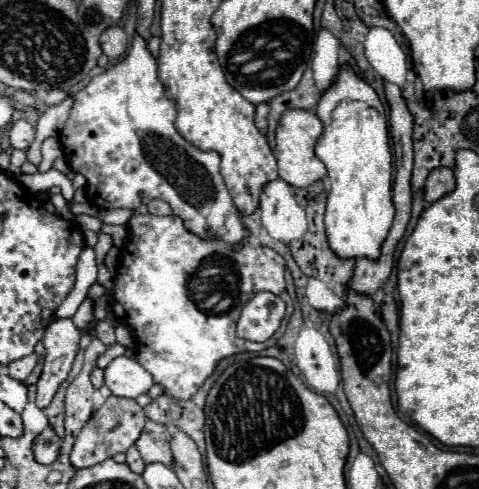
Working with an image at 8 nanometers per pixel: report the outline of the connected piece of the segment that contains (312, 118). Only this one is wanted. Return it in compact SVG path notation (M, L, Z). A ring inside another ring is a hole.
M288 109L282 113L276 127L276 161L278 161L278 177L290 183L292 187L308 187L314 181L326 175L324 163L314 155L314 143L322 133L322 121L314 111L306 109Z

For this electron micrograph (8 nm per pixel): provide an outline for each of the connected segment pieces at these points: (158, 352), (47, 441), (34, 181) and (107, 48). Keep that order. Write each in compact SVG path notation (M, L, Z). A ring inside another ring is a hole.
M134 213L128 221L128 229L128 245L120 253L120 267L114 277L112 311L114 317L134 333L138 363L170 397L192 397L204 383L204 379L212 375L216 363L222 357L240 351L262 351L280 339L280 335L284 333L284 325L264 343L252 343L236 335L236 323L244 305L260 291L270 291L282 297L288 303L286 317L290 317L292 307L284 283L284 259L274 249L254 247L248 235L242 239L242 247L234 249L234 245L222 239L204 239L188 231L184 227L184 221L172 215L156 217L150 213Z
M48 427L48 429L44 429L44 431L40 433L40 437L38 437L36 443L34 443L34 457L36 457L36 461L48 465L48 463L56 461L58 449L60 449L60 439L58 439L56 433Z
M50 169L46 173L36 171L32 175L20 175L18 181L20 181L22 187L26 187L32 193L40 193L40 191L46 191L46 189L56 185L56 187L60 187L60 191L62 191L68 205L74 201L74 187L72 187L70 179L64 173L56 171L56 169Z
M108 27L102 37L100 37L100 45L102 45L102 51L114 59L114 57L120 57L124 51L126 51L126 45L128 45L128 39L126 39L126 33L122 27Z

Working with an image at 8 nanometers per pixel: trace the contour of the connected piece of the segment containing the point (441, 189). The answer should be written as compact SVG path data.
M438 167L434 171L430 171L426 185L424 185L424 199L428 203L438 201L440 197L444 197L446 193L450 193L454 189L454 173L452 169L446 167Z

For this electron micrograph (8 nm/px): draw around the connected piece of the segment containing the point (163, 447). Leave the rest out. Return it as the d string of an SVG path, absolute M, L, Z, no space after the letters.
M146 421L138 441L136 449L140 451L142 459L148 461L160 461L164 465L172 465L172 453L170 453L170 431L166 425L160 425L156 421Z

